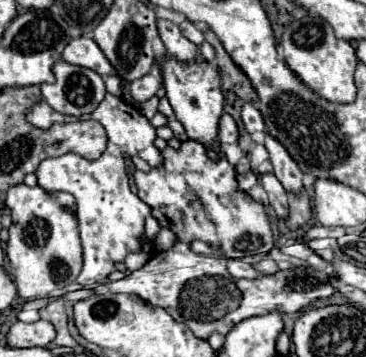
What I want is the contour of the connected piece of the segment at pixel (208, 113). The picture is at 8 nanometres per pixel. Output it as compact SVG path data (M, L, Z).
M164 57L158 61L162 69L162 83L166 87L166 97L176 113L176 119L184 125L188 137L192 141L204 143L210 159L220 159L220 141L218 141L218 121L222 117L224 95L220 91L220 73L212 63L178 63L172 57Z

